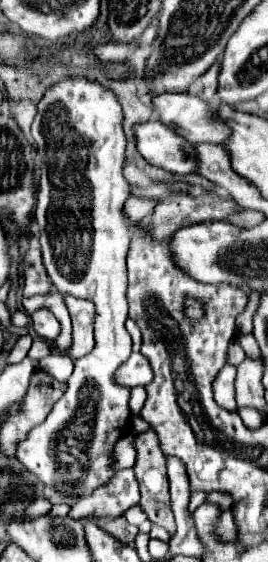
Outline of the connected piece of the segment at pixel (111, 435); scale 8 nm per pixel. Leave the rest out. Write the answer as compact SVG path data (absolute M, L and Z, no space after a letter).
M64 76L40 98L38 114L32 124L32 138L42 162L38 206L34 214L40 230L42 260L58 292L88 298L96 304L96 348L86 356L86 360L78 360L68 380L66 394L56 402L48 418L30 430L26 442L18 442L16 456L44 484L56 484L62 492L84 496L92 494L114 476L112 450L130 418L130 388L114 382L114 372L132 352L132 340L124 328L128 318L126 254L130 244L130 226L122 214L122 206L130 198L130 184L122 174L126 160L126 136L122 130L122 106L118 96L94 78Z

